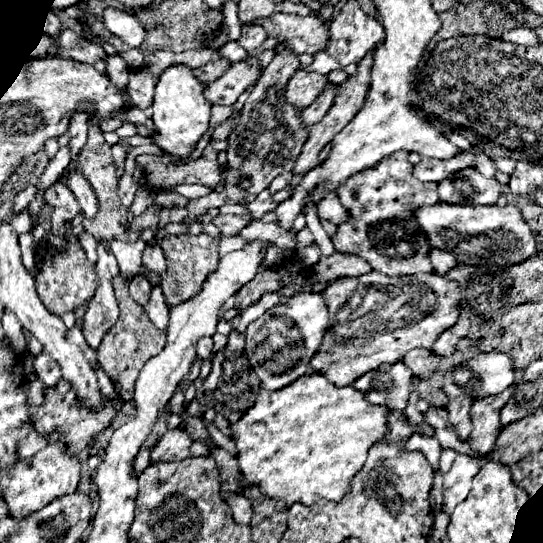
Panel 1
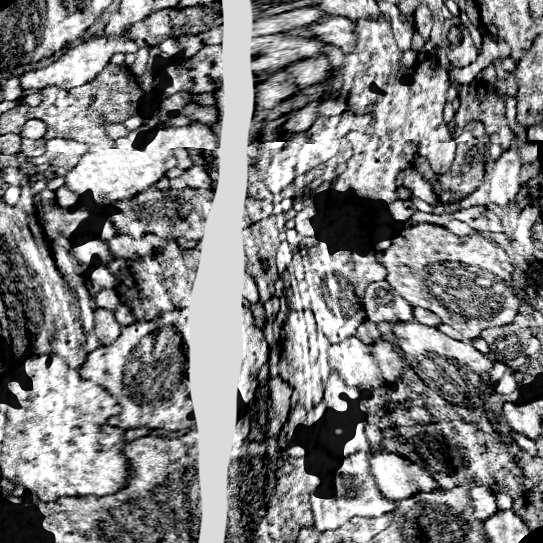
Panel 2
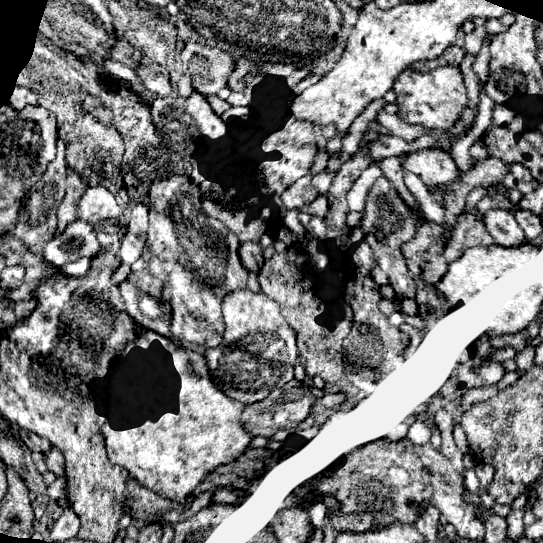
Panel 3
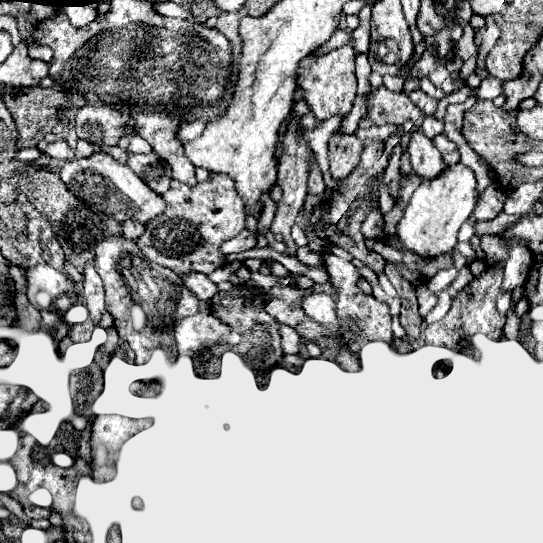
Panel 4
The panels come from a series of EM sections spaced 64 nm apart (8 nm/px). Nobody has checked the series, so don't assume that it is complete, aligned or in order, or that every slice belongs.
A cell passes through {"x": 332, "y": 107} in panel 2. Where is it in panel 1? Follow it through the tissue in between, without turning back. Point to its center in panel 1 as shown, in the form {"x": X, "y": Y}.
{"x": 180, "y": 112}

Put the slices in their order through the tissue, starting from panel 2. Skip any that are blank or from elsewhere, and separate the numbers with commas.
2, 3, 4, 1

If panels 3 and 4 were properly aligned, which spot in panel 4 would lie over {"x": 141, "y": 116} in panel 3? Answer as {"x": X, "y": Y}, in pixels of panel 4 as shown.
{"x": 50, "y": 183}

